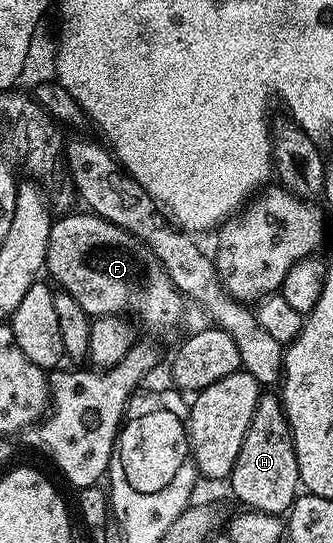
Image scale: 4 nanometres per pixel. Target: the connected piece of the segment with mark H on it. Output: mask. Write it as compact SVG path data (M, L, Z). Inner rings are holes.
M260 394L241 453L237 453L237 461L231 470L230 483L232 493L243 502L244 508L270 515L282 516L290 511L296 495L300 494L297 453L293 449L293 437L278 394Z

